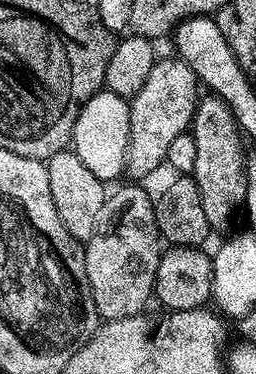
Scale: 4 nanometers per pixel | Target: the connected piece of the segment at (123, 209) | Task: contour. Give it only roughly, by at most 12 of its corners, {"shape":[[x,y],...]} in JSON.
{"shape":[[109,194],[86,240],[101,320],[141,314],[162,254],[156,204]]}

